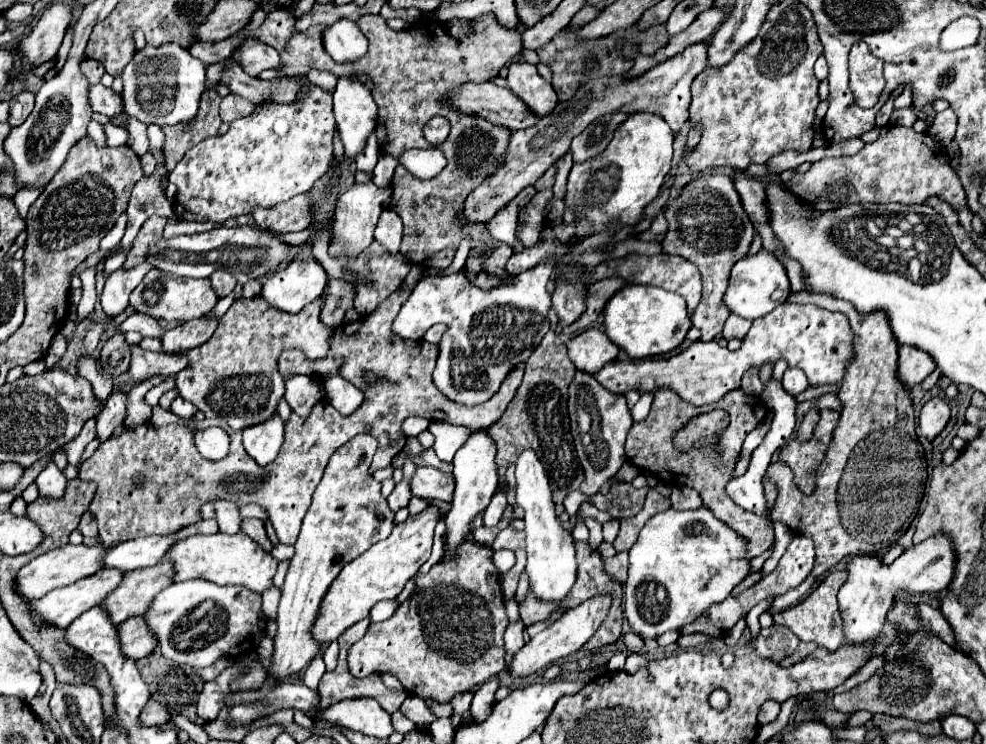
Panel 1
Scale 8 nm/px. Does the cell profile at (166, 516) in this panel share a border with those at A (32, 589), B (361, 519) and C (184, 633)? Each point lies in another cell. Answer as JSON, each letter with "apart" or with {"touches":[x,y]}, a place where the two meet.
{"A":{"touches":[105,545]},"B":{"touches":[324,470]},"C":"apart"}

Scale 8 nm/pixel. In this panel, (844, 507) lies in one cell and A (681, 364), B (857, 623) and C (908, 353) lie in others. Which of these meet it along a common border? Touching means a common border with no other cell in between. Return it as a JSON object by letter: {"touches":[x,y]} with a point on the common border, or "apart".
{"A":{"touches":[848,323]},"B":{"touches":[863,555]},"C":{"touches":[898,368]}}

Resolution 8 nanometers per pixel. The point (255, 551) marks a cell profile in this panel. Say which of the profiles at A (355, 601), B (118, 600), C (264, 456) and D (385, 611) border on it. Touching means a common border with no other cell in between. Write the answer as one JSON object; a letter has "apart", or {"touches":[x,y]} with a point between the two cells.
{"A":"apart","B":{"touches":[172,568]},"C":"apart","D":"apart"}

